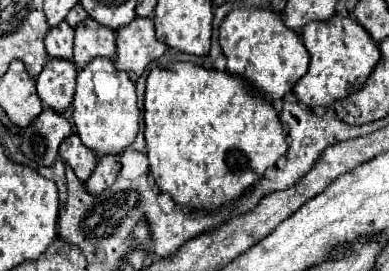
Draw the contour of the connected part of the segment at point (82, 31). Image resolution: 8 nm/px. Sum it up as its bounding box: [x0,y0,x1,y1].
[74,19,116,71]

